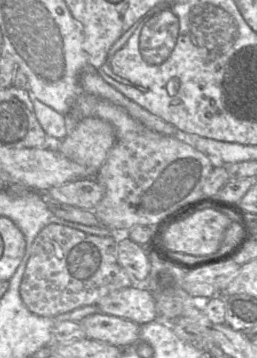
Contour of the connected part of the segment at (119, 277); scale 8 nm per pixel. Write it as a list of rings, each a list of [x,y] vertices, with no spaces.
[[[49,224],[39,232],[32,244],[20,294],[31,312],[43,317],[54,317],[83,306],[97,304],[102,297],[133,284],[132,278],[118,263],[117,238],[97,236],[61,224]]]

